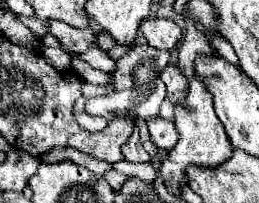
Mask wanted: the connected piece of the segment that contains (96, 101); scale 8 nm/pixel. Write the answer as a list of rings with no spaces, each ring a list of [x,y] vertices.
[[[135,44],[129,54],[117,60],[117,68],[113,72],[113,84],[117,94],[109,98],[93,98],[85,104],[85,110],[89,114],[105,116],[105,118],[109,118],[109,112],[117,112],[117,114],[131,112],[137,118],[145,118],[145,120],[159,116],[161,102],[165,100],[165,84],[161,80],[161,70],[165,70],[169,60],[171,54],[167,50],[155,50],[149,44]]]

